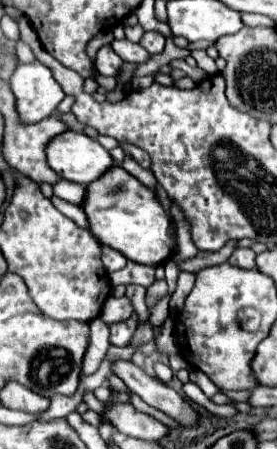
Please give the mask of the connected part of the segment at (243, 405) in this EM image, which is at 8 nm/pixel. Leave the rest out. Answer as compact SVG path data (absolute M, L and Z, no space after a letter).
M221 390L221 393L225 394L230 400L232 400L232 404L234 407L240 412L246 412L251 409L249 403L247 403L251 391L243 390L243 391L224 391Z

